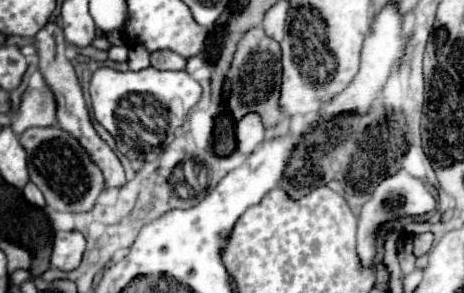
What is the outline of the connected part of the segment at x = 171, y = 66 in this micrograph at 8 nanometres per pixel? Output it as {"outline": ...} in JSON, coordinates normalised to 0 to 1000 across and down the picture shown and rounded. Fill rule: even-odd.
{"outline":[[[336,171],[323,184],[323,218],[341,239],[392,239],[401,218],[401,198],[366,171]]]}

